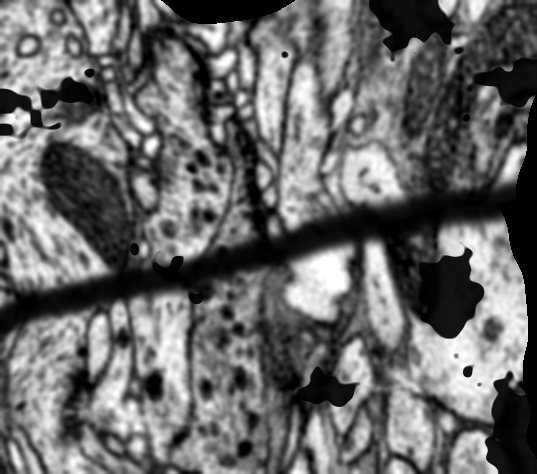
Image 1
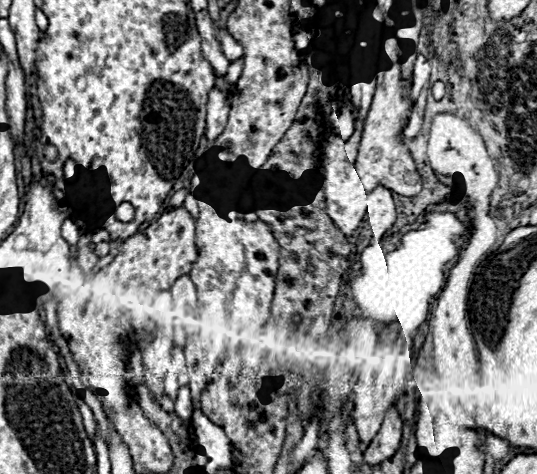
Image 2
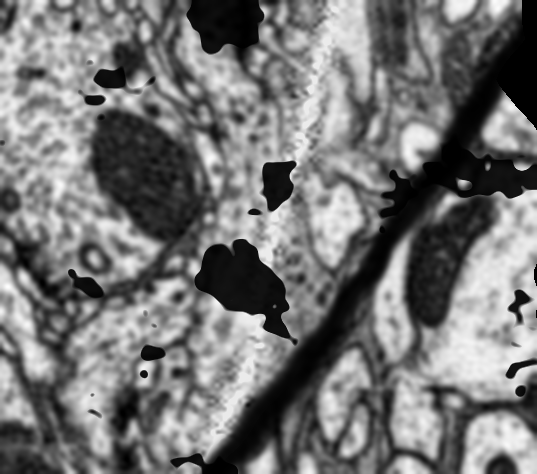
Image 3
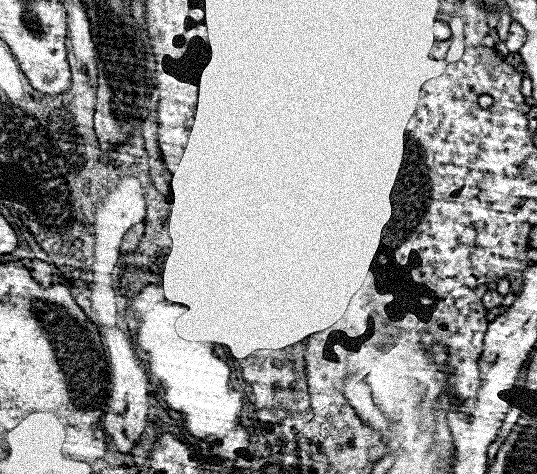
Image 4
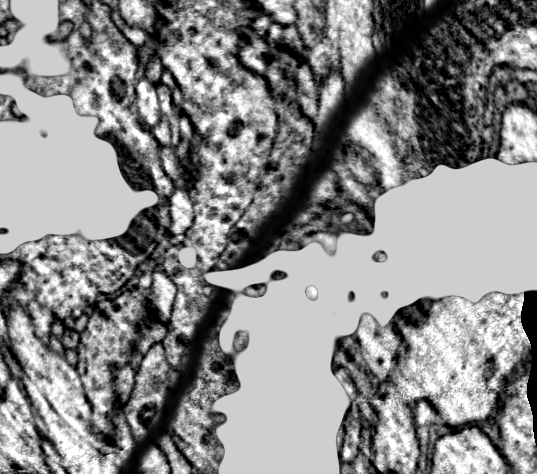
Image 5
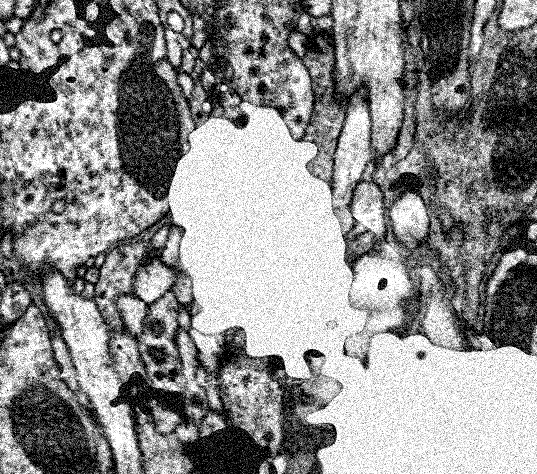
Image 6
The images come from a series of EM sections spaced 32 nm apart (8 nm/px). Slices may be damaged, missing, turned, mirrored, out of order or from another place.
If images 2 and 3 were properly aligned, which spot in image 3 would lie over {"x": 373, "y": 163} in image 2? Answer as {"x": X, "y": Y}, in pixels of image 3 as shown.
{"x": 332, "y": 162}

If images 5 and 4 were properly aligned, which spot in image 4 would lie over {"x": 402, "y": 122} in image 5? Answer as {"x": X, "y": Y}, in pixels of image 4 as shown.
{"x": 87, "y": 203}

